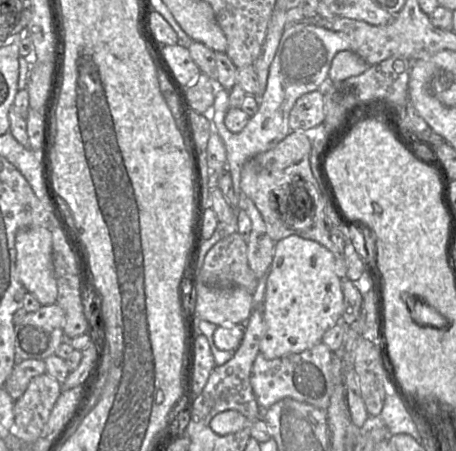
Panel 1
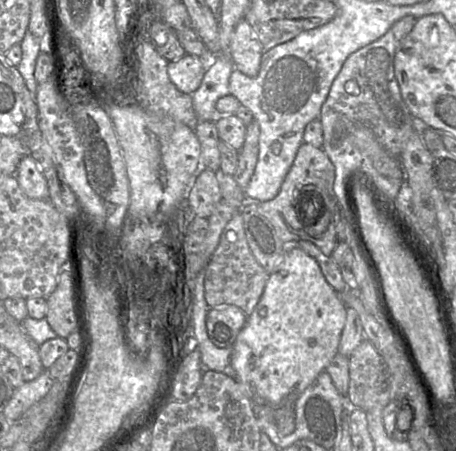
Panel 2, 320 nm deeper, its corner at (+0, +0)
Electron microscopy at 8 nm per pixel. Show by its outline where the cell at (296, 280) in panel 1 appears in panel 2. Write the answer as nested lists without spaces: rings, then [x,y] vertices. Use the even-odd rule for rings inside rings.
[[[297,245],[287,246],[286,251],[275,270],[268,275],[268,280],[260,300],[252,313],[247,317],[244,327],[239,332],[232,345],[231,365],[236,372],[236,380],[245,391],[252,404],[252,409],[258,418],[274,418],[282,435],[291,434],[295,430],[294,404],[301,393],[308,388],[325,371],[326,367],[339,352],[340,338],[346,323],[346,306],[341,296],[326,281],[319,264]]]

